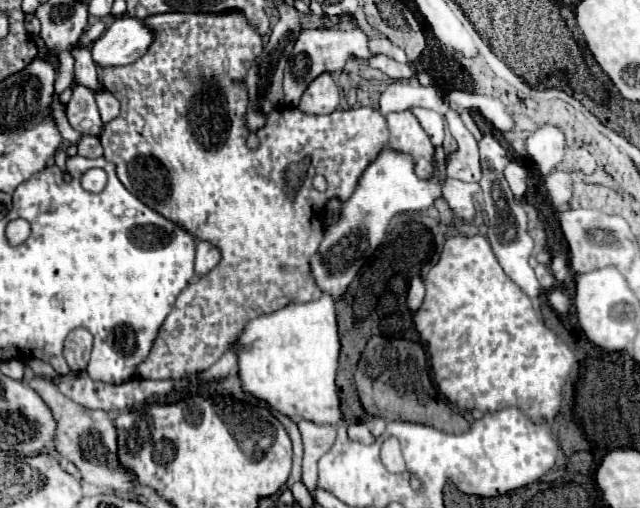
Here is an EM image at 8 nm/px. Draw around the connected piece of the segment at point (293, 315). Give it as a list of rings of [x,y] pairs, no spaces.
[[[329,293],[315,303],[299,303],[287,305],[271,315],[261,315],[241,331],[241,337],[229,347],[237,355],[237,375],[243,387],[243,393],[265,401],[269,407],[277,409],[279,413],[297,419],[307,419],[313,423],[339,423],[341,409],[339,397],[335,387],[335,371],[337,371],[337,357],[339,357],[339,333],[335,321],[335,299]]]

